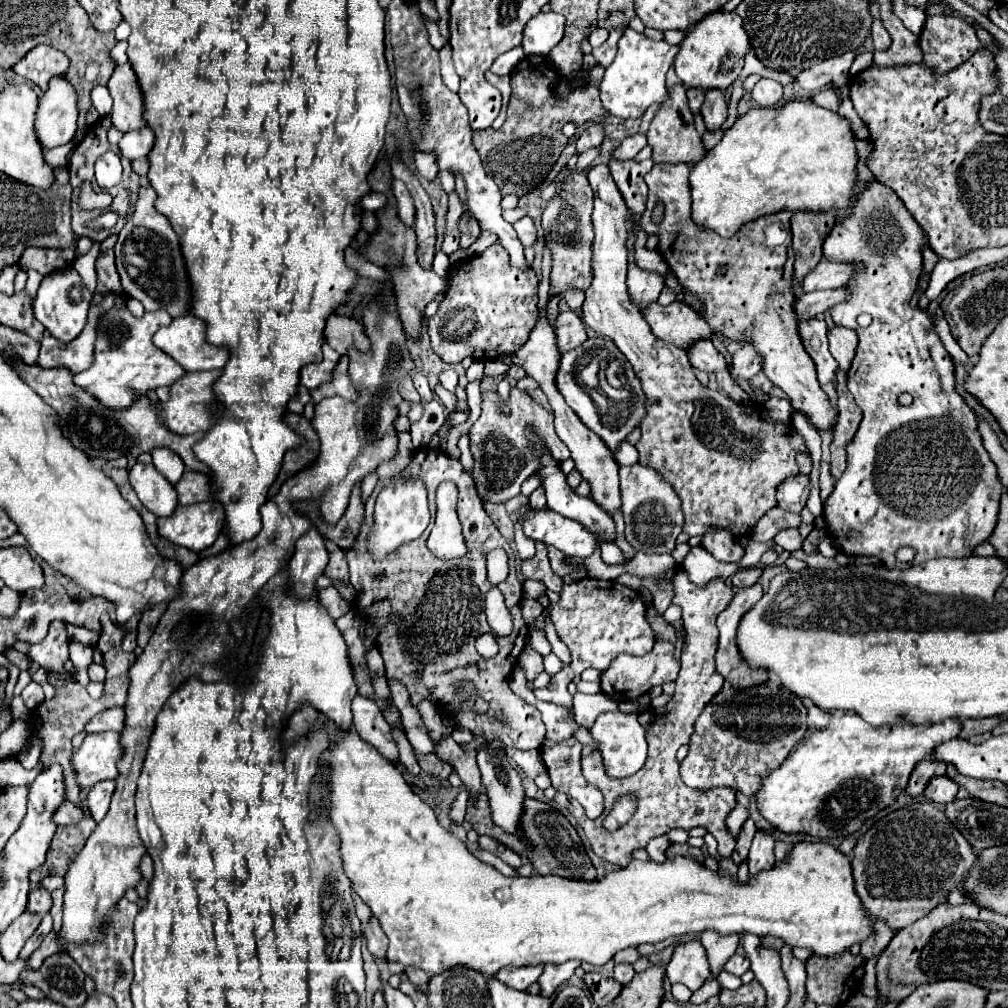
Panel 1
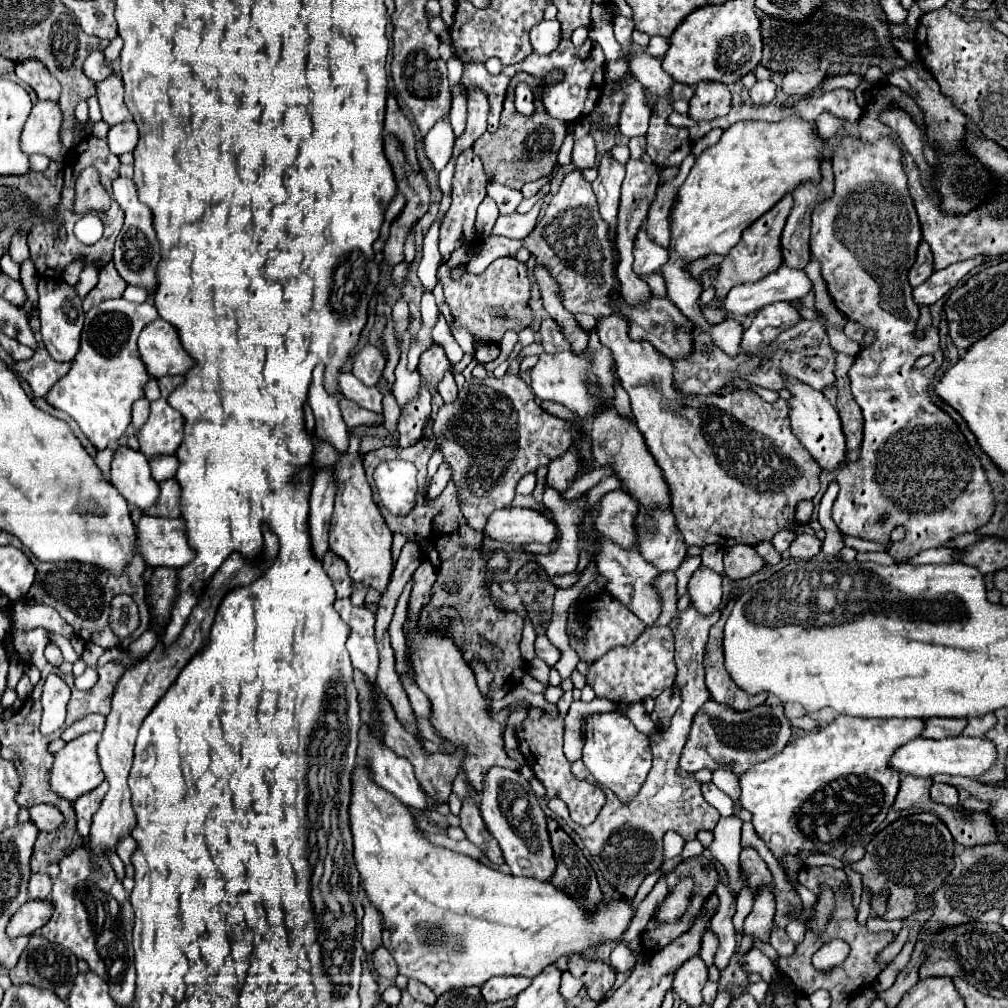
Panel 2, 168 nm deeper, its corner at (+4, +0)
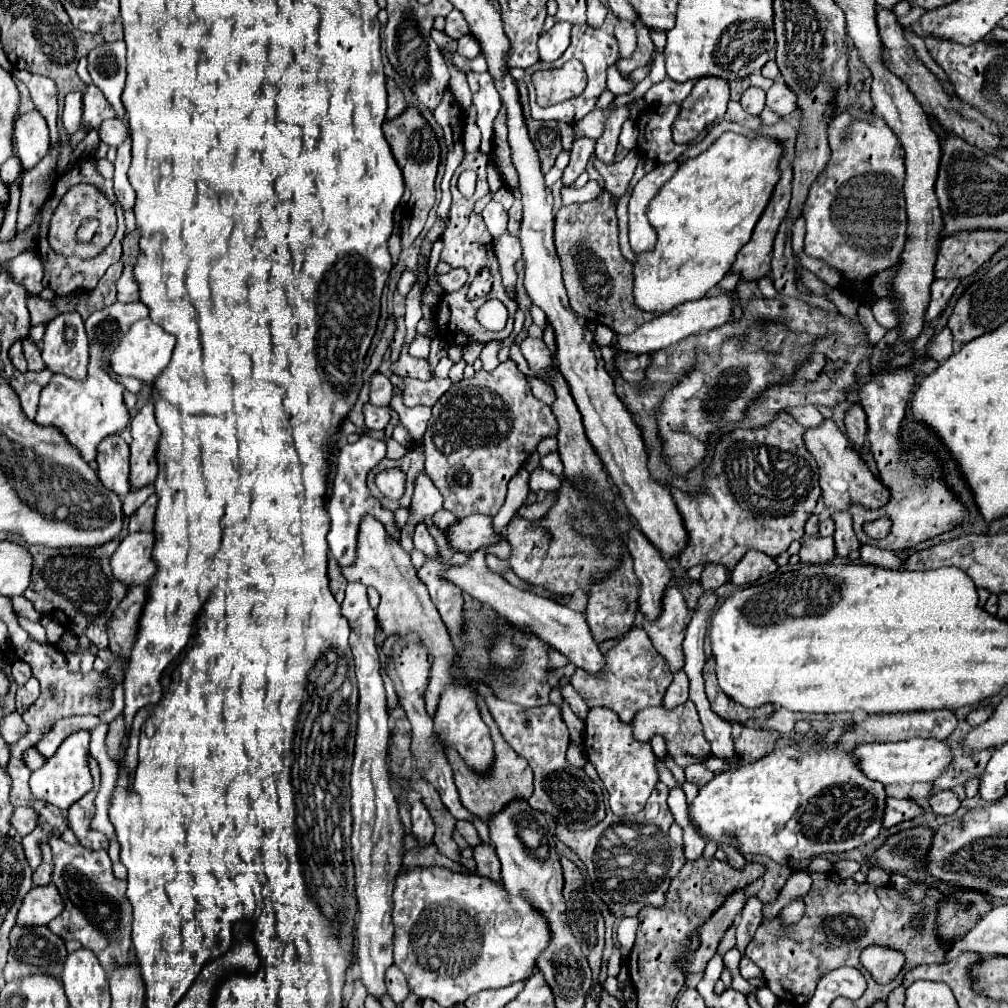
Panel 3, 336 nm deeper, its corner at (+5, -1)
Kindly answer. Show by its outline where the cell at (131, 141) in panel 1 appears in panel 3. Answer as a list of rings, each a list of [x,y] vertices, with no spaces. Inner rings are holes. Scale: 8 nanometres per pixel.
[[[108,119],[98,129],[100,129],[100,139],[110,147],[118,147],[120,141],[124,141],[124,137],[128,137],[130,133],[128,123],[120,119]]]

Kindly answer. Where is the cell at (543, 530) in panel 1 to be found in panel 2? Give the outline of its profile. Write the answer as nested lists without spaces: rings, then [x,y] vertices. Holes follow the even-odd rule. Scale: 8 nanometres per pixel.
[[[505,508],[489,514],[487,524],[483,526],[483,536],[497,542],[509,544],[553,544],[557,528],[555,524],[535,510],[525,508]]]

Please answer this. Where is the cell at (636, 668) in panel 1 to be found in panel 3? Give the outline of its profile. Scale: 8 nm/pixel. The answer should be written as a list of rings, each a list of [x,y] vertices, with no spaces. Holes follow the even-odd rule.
[[[632,627],[622,637],[622,641],[616,647],[612,647],[604,657],[606,665],[600,669],[600,673],[592,675],[584,669],[576,669],[576,673],[570,679],[572,687],[584,697],[588,707],[610,707],[620,715],[624,723],[630,723],[640,709],[662,705],[664,691],[672,683],[672,671],[668,669],[668,661],[664,661],[664,657],[656,653],[644,629]]]

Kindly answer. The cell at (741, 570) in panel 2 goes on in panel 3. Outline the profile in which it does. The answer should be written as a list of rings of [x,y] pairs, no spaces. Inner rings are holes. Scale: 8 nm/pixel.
[[[748,551],[732,569],[730,573],[730,583],[734,585],[750,585],[756,579],[776,571],[778,565],[774,563],[772,557],[768,557],[766,553],[760,551]]]

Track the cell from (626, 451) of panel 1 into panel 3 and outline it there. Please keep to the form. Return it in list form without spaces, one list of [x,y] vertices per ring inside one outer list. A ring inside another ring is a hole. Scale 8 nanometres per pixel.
[[[549,492],[543,501],[536,502],[531,506],[526,506],[526,501],[524,501],[524,505],[522,505],[517,513],[529,521],[540,519],[554,506],[556,496],[556,492]]]

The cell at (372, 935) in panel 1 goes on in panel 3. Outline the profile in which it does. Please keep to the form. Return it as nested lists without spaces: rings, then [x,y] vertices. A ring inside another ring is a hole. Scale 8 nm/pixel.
[[[390,965],[388,967],[388,973],[386,973],[386,989],[388,989],[388,995],[394,999],[394,1003],[402,1003],[410,989],[408,989],[408,983],[404,979],[404,973],[400,973],[400,969],[396,969],[396,965]]]

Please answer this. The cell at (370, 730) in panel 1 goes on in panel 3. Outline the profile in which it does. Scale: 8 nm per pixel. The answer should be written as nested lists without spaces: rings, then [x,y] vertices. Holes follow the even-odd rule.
[[[418,799],[412,803],[412,833],[418,835],[420,843],[418,845],[428,845],[432,843],[432,837],[434,837],[434,821],[432,817],[428,817],[428,809],[424,809],[424,803]]]

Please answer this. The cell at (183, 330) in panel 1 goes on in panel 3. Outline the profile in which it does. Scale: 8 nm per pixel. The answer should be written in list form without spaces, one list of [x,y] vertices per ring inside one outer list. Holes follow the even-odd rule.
[[[152,319],[136,321],[130,327],[130,331],[116,345],[116,349],[112,353],[112,369],[118,375],[136,377],[136,379],[152,385],[156,381],[156,377],[168,367],[174,345],[176,345],[176,339],[172,335],[164,333],[164,329],[160,329],[160,325],[156,325],[156,323],[152,323]]]

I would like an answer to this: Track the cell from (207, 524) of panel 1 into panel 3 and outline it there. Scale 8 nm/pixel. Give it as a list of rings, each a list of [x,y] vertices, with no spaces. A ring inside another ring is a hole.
[[[128,533],[116,553],[112,555],[114,575],[128,585],[148,583],[156,575],[156,561],[152,561],[152,545],[156,543],[156,533]]]

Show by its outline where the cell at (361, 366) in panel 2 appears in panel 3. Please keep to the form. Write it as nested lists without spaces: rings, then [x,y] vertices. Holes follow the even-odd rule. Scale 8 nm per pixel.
[[[380,371],[372,373],[370,377],[370,401],[374,405],[386,407],[392,399],[392,383],[388,377],[384,377]]]

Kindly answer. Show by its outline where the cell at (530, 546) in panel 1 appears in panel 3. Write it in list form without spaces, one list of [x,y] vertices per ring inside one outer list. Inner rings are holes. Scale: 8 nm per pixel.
[[[538,467],[536,471],[530,473],[530,489],[536,493],[546,493],[546,491],[556,491],[560,489],[562,479],[544,471],[542,467]]]

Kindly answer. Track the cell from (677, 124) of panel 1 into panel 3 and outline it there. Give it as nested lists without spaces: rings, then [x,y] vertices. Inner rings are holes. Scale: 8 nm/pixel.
[[[616,21],[614,37],[618,39],[620,57],[622,59],[632,57],[632,53],[636,51],[636,29],[634,29],[634,25],[628,23],[628,21]]]

